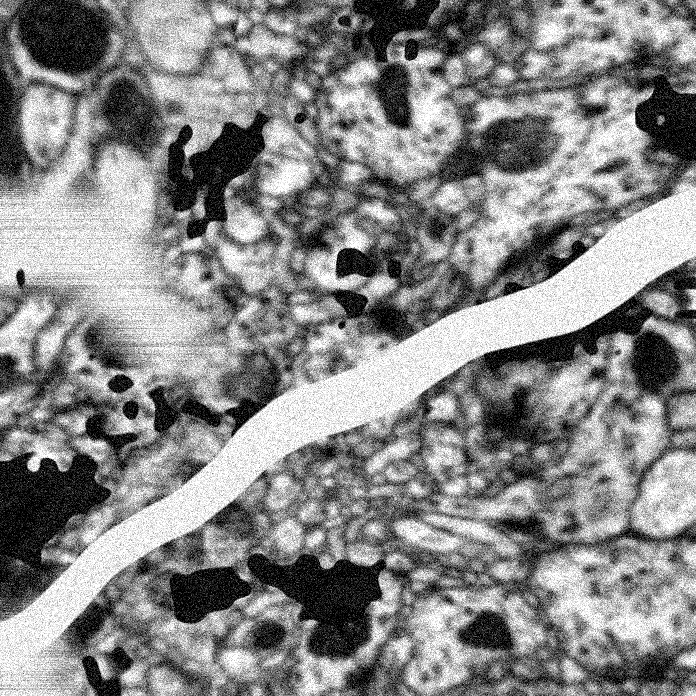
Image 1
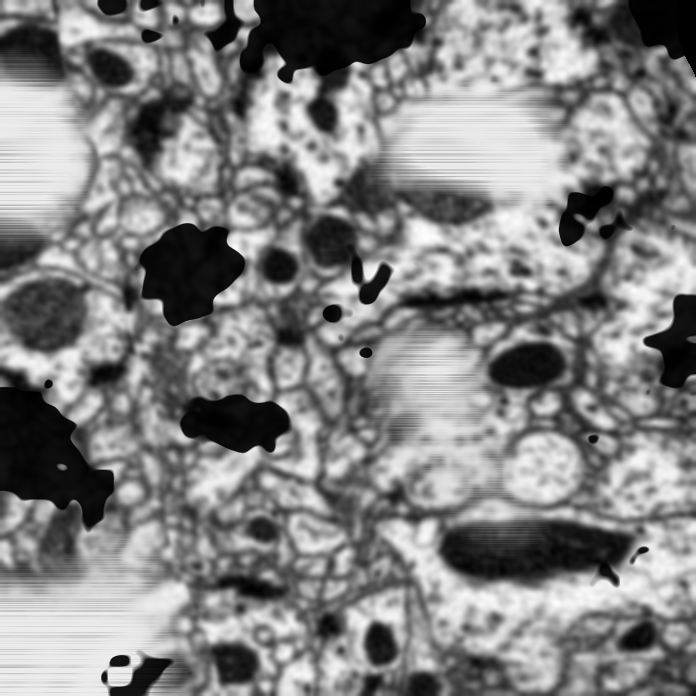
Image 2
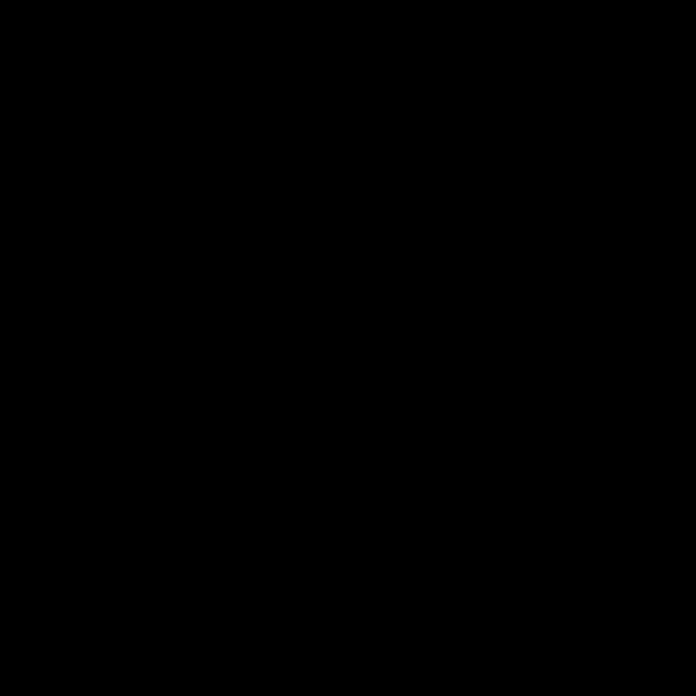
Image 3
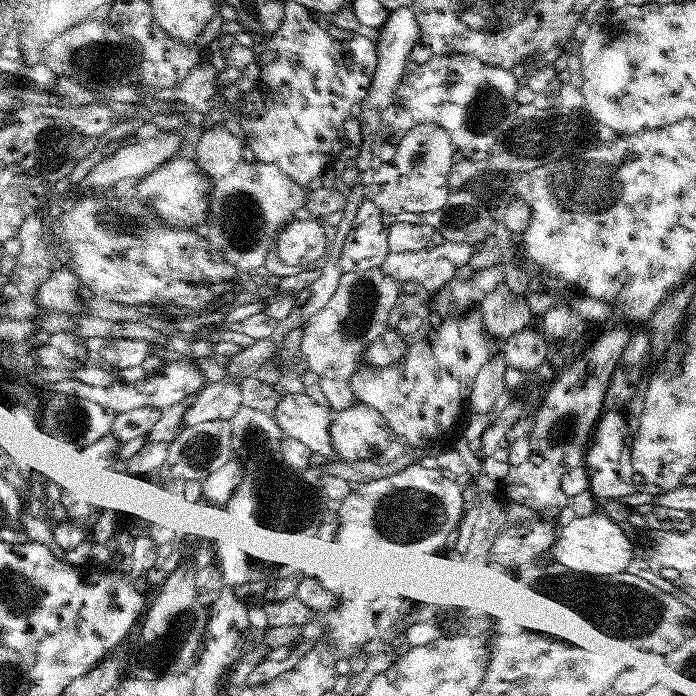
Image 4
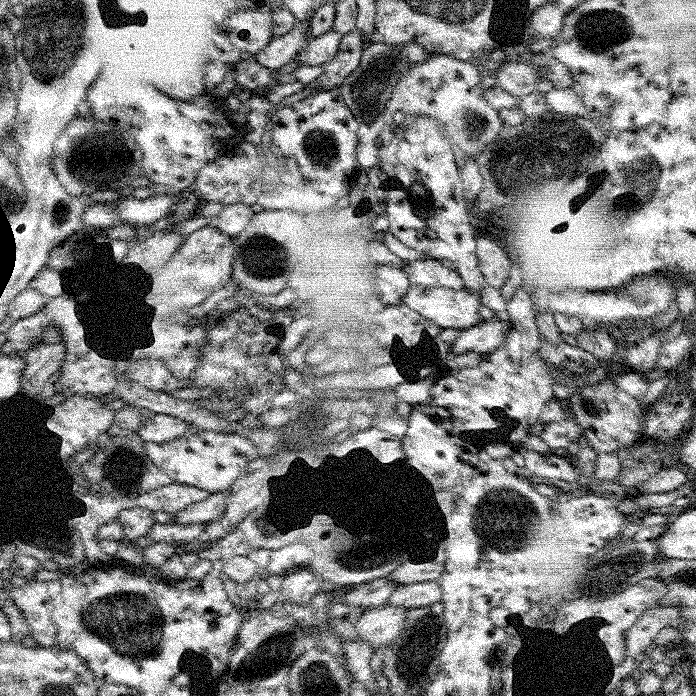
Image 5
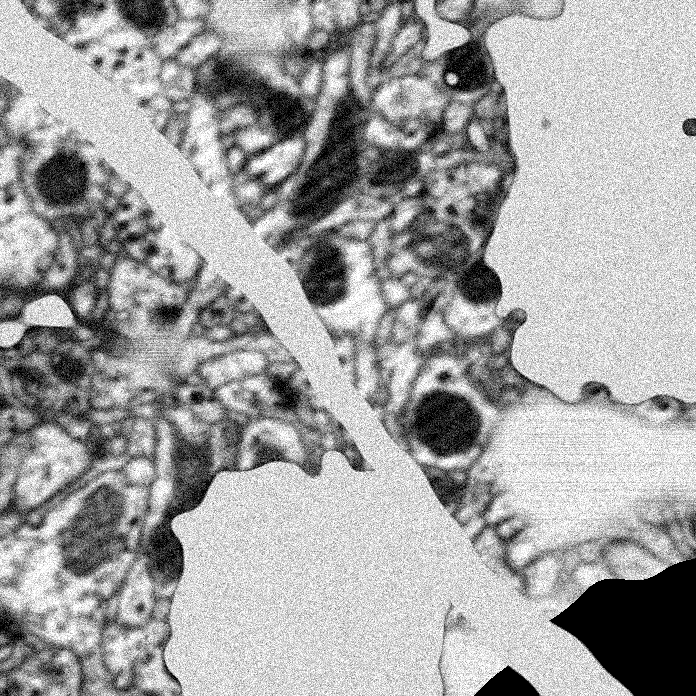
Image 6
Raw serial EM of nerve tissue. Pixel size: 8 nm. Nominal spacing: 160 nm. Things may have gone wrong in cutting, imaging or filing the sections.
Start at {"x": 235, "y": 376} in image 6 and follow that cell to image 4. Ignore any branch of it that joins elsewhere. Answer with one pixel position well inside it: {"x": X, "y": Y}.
{"x": 434, "y": 268}

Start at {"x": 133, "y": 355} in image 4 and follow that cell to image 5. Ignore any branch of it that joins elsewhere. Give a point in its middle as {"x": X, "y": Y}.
{"x": 160, "y": 429}

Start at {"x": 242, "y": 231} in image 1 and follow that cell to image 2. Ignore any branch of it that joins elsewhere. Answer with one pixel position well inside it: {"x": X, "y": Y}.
{"x": 138, "y": 216}

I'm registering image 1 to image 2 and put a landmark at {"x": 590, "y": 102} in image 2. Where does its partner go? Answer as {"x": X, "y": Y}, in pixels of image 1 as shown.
{"x": 690, "y": 79}

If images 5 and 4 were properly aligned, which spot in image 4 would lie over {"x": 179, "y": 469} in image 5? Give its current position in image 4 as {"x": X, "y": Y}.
{"x": 121, "y": 400}

